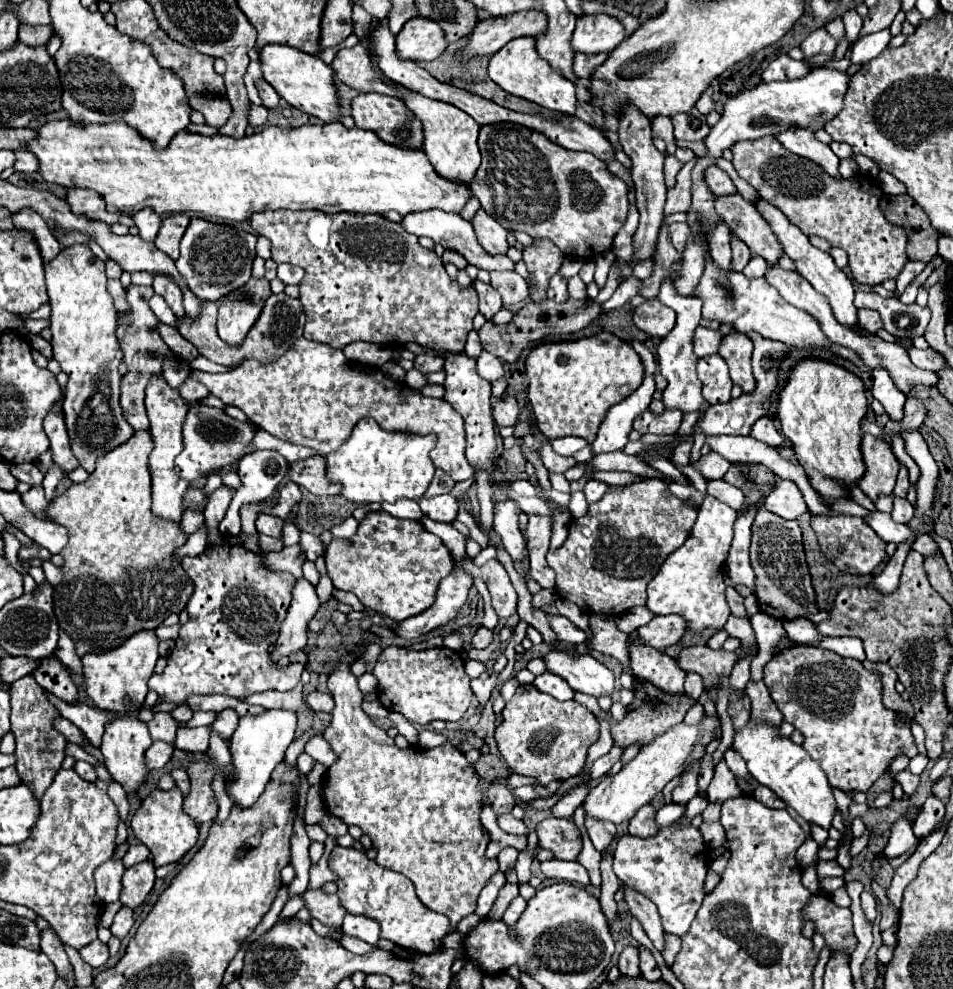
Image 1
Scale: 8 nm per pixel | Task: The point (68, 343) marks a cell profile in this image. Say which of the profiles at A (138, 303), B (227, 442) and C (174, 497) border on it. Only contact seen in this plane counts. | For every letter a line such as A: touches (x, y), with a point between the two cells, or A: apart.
A: touches (122, 407)
B: apart
C: apart

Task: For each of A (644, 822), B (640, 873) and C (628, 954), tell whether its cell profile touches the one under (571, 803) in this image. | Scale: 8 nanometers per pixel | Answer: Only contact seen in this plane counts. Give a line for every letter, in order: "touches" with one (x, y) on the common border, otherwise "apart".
A: apart
B: apart
C: apart

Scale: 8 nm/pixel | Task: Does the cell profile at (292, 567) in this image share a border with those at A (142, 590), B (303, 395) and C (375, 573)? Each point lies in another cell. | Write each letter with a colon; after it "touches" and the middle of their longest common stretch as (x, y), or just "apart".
A: apart
B: apart
C: apart

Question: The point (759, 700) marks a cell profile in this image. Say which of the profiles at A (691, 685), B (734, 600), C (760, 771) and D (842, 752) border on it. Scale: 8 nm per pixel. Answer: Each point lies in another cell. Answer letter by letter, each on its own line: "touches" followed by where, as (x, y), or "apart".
A: apart
B: apart
C: touches (770, 721)
D: touches (773, 699)

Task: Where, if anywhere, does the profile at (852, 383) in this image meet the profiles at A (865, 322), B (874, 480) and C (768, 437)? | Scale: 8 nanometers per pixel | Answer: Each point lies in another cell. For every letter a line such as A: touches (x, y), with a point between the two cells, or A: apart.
A: apart
B: touches (861, 458)
C: touches (783, 435)

